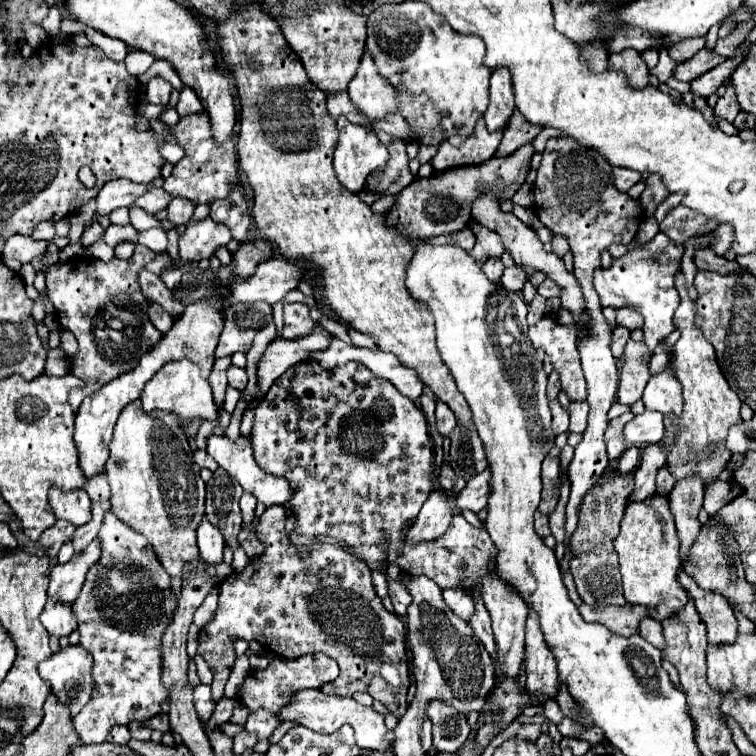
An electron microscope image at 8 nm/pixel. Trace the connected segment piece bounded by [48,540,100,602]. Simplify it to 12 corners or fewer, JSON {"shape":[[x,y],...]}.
{"shape":[[100,540],[50,572],[48,596],[74,602],[88,568],[100,558]]}

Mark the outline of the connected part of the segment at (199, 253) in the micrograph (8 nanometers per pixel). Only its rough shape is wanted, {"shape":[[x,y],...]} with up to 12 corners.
{"shape":[[212,218],[190,220],[180,236],[180,264],[214,256],[232,240]]}

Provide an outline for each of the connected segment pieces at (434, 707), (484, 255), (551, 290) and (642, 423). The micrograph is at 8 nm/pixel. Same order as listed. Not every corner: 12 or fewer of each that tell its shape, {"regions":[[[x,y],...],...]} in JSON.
{"regions":[[[432,700],[434,748],[456,752],[470,736],[466,716]],[[472,224],[476,246],[470,256],[476,264],[504,254],[500,236],[480,224]],[[546,278],[537,288],[545,298],[559,297],[562,289]],[[646,410],[624,428],[628,446],[662,438],[660,412]]]}

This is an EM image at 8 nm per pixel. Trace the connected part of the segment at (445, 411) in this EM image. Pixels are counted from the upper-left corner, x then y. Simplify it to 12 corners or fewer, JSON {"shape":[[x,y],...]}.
{"shape":[[436,402],[438,432],[448,436],[456,416],[444,402]]}

